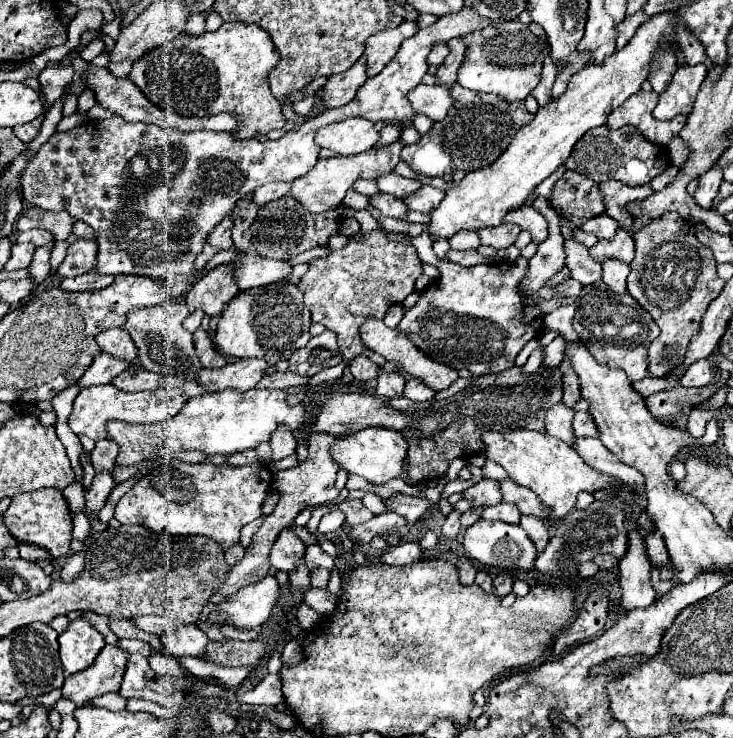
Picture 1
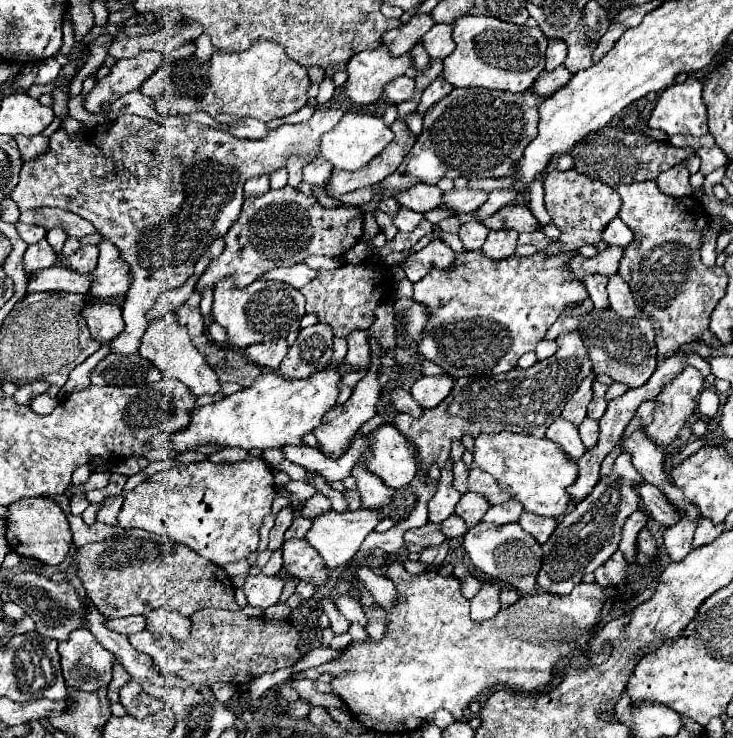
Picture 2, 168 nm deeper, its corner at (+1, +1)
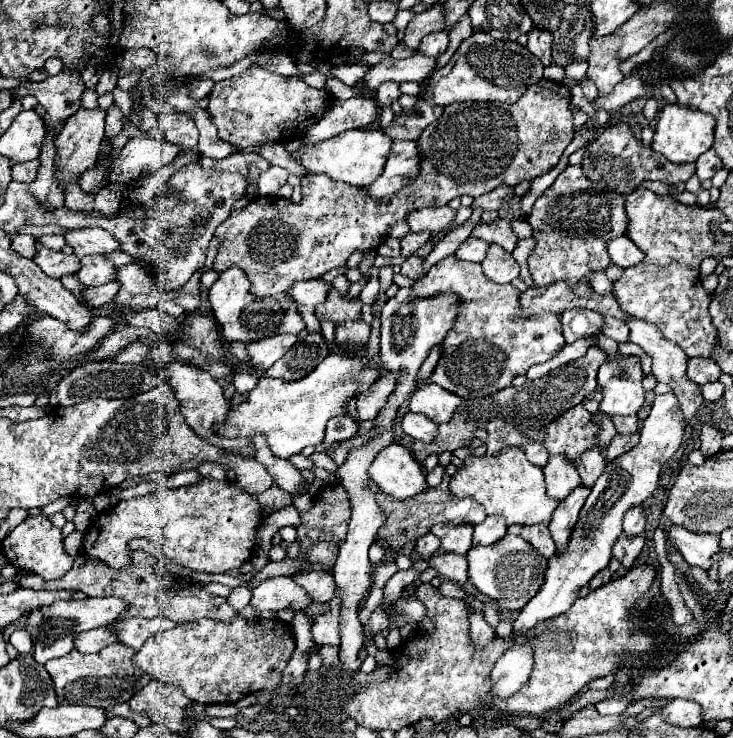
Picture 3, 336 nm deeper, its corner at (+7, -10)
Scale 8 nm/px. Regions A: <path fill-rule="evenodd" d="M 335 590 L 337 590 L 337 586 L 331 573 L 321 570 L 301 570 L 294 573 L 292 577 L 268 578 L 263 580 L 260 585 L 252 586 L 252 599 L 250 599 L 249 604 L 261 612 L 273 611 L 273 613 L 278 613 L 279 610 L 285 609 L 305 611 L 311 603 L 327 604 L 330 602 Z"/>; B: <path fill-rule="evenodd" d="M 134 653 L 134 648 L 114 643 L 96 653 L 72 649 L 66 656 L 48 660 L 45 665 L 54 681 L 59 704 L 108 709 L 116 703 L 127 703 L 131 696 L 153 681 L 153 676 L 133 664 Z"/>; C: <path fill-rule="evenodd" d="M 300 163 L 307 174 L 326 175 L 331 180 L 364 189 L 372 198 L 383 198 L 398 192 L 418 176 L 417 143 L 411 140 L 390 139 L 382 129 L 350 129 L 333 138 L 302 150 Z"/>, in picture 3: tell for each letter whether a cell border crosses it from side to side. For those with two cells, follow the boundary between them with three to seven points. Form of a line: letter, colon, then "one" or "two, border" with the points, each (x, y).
A: two, border (290, 577), (302, 589), (313, 602)
B: one
C: two, border (392, 139), (380, 173), (374, 181), (362, 188)

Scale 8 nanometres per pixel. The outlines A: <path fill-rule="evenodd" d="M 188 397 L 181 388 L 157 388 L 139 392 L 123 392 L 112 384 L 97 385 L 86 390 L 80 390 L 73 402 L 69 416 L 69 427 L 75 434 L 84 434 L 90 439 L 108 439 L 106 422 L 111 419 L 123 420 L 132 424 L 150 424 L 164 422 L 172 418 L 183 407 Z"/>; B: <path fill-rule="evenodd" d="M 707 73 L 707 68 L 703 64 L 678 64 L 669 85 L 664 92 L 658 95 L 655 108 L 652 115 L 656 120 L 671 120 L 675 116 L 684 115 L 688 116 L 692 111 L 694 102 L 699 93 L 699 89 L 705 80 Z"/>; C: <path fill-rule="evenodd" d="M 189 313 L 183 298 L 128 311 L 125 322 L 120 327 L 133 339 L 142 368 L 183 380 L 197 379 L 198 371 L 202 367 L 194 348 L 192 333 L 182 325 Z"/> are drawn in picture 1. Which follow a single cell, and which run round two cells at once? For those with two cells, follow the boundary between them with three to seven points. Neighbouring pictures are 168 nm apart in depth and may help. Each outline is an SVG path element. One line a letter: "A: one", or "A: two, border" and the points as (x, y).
A: one
B: one
C: one

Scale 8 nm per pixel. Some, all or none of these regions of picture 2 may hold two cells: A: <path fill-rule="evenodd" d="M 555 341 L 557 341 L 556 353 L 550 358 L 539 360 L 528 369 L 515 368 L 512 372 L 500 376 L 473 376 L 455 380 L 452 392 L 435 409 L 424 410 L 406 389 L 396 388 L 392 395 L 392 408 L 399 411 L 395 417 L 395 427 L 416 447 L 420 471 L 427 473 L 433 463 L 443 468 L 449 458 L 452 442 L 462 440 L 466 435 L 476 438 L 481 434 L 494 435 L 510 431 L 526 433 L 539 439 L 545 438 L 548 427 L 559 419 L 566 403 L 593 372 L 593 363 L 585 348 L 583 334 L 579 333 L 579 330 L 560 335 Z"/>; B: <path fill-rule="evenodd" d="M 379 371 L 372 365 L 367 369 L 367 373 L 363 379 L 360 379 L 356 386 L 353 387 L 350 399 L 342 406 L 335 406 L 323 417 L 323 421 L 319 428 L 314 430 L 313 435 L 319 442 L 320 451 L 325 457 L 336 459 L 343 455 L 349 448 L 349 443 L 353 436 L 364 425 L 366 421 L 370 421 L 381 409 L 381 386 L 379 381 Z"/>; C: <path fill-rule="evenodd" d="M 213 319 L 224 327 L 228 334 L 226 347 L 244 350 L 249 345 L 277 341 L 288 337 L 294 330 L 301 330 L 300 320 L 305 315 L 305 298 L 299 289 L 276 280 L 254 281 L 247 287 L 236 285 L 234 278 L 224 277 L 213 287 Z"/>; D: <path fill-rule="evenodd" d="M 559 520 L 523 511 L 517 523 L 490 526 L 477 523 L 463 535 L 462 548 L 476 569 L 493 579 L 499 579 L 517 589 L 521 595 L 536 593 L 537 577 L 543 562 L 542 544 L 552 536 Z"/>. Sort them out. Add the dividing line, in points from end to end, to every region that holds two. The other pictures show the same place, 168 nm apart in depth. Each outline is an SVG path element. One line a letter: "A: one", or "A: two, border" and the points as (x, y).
A: two, border (424, 410), (419, 417), (412, 417), (405, 412), (399, 412)
B: one
C: one
D: two, border (517, 523), (529, 533), (541, 545)

